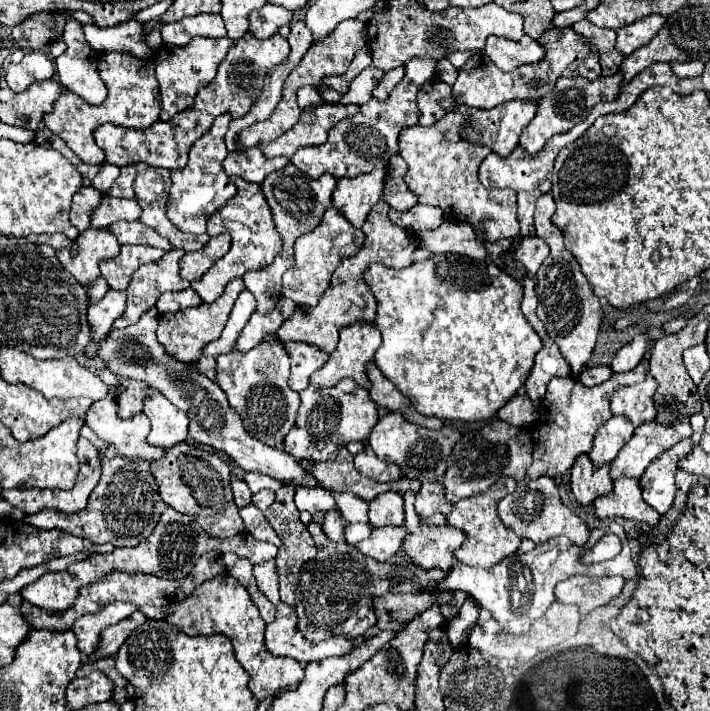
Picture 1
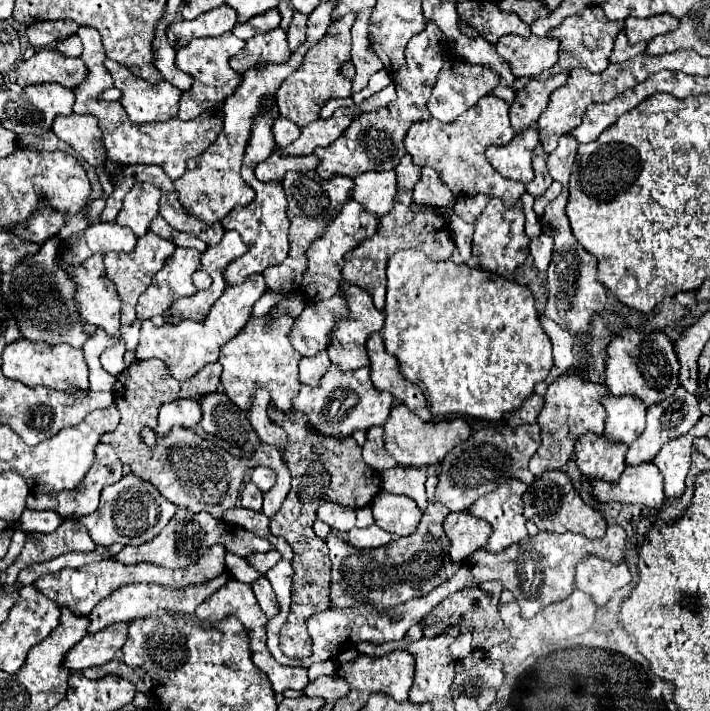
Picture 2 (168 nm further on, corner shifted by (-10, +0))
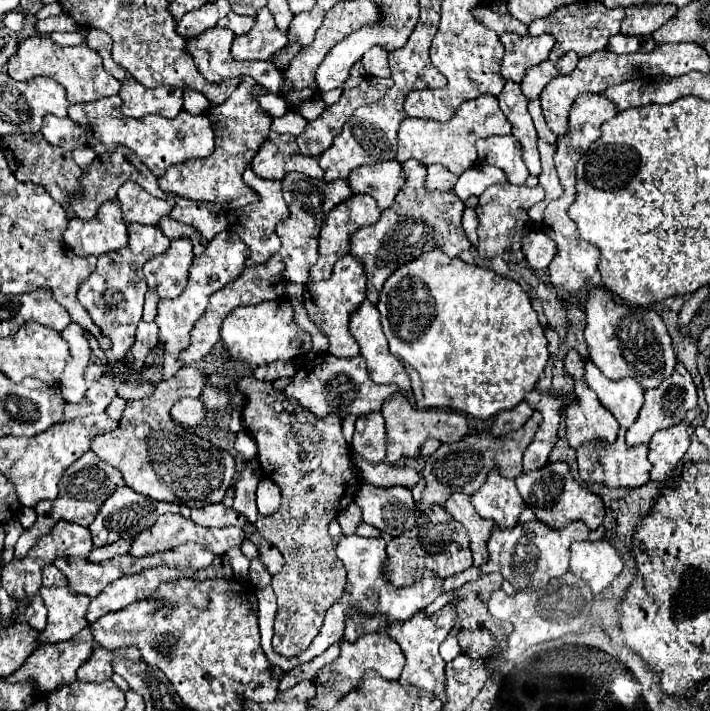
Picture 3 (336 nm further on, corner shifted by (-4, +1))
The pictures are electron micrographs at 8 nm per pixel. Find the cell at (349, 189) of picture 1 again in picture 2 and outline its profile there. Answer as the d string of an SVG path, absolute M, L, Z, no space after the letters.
M362 173L354 179L352 199L358 201L366 211L384 217L394 207L396 195L396 173Z

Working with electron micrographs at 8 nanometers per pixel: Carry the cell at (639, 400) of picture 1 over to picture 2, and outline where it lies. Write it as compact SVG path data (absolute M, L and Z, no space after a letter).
M634 327L622 329L614 333L610 343L606 345L606 369L604 369L604 385L616 397L622 395L638 395L646 405L660 403L670 397L678 387L678 357L670 337L662 331L638 331Z

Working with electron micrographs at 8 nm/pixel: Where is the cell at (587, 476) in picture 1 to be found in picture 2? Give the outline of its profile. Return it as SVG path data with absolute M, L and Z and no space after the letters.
M586 433L578 437L574 459L586 479L598 477L604 481L616 481L626 467L626 451L626 443L606 443L604 435Z

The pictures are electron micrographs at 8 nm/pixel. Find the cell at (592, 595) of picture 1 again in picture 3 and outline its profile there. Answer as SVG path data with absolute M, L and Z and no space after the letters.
M574 542L572 544L570 572L592 588L594 594L600 594L622 574L622 560L616 550L606 542Z

